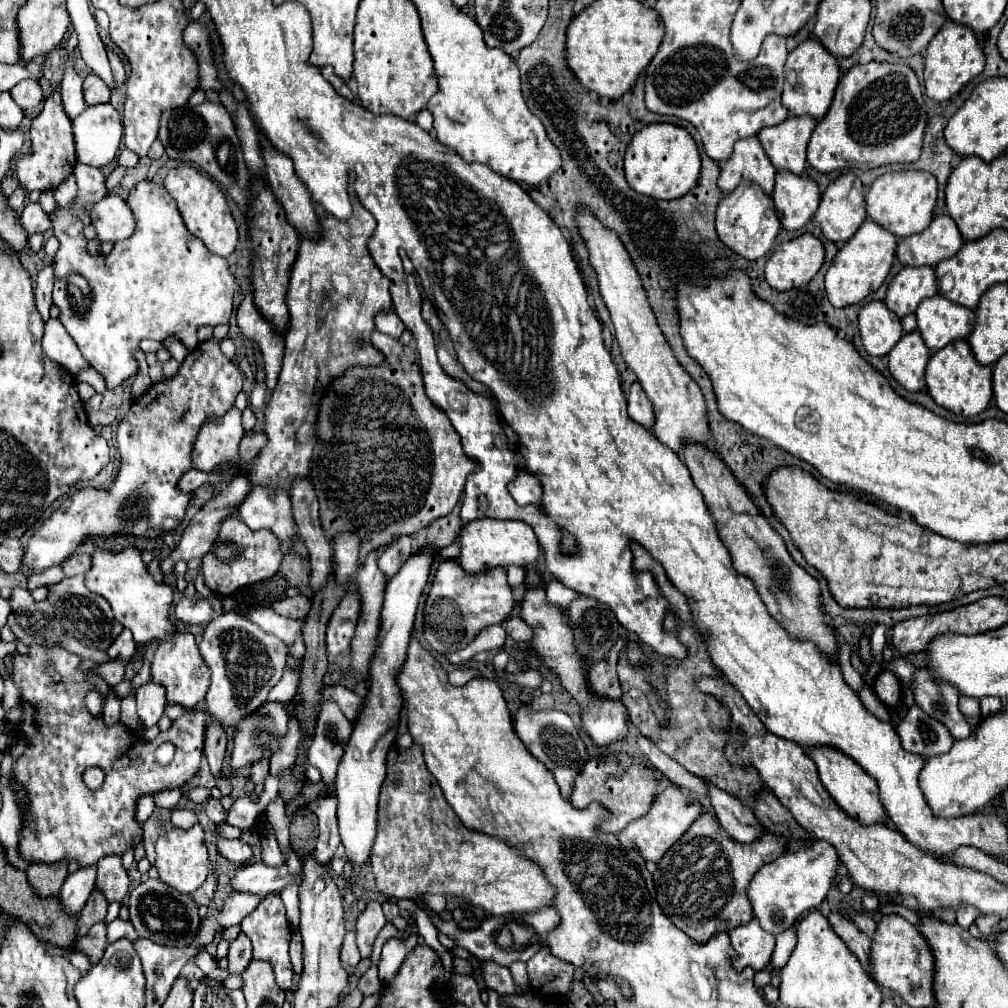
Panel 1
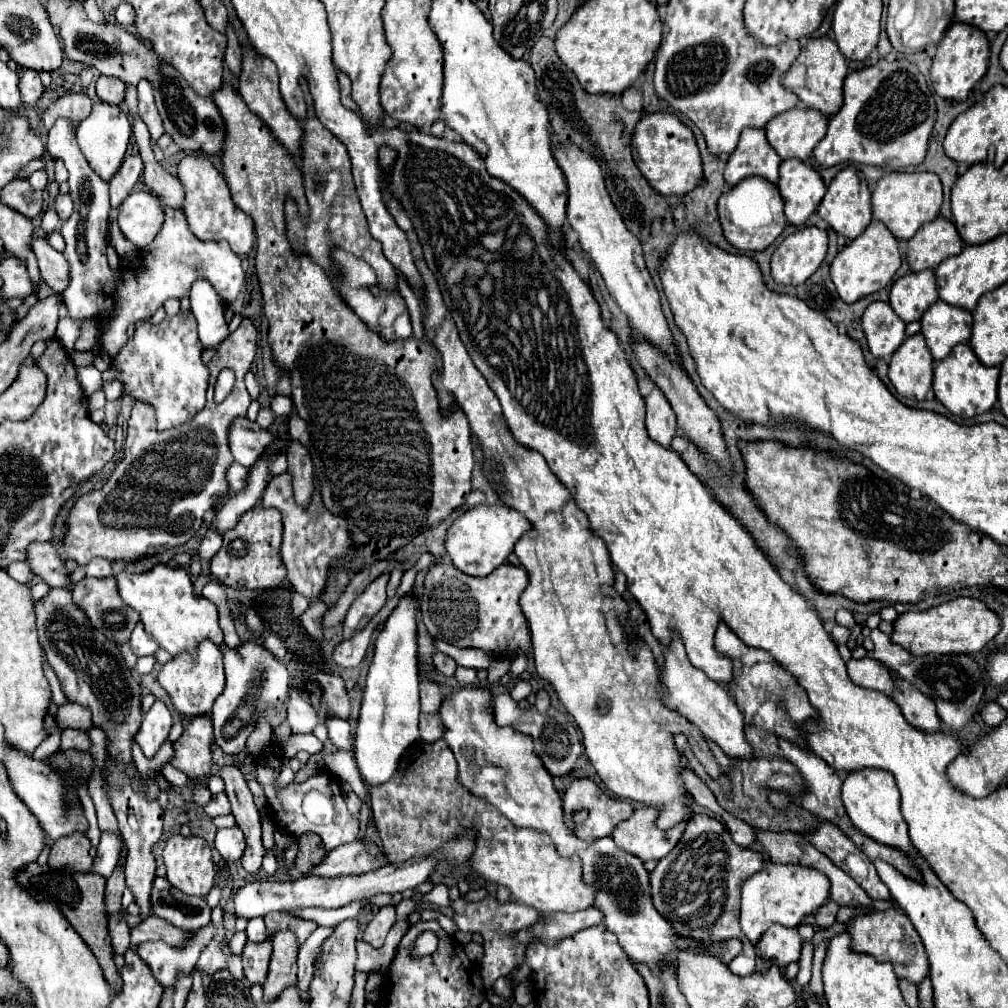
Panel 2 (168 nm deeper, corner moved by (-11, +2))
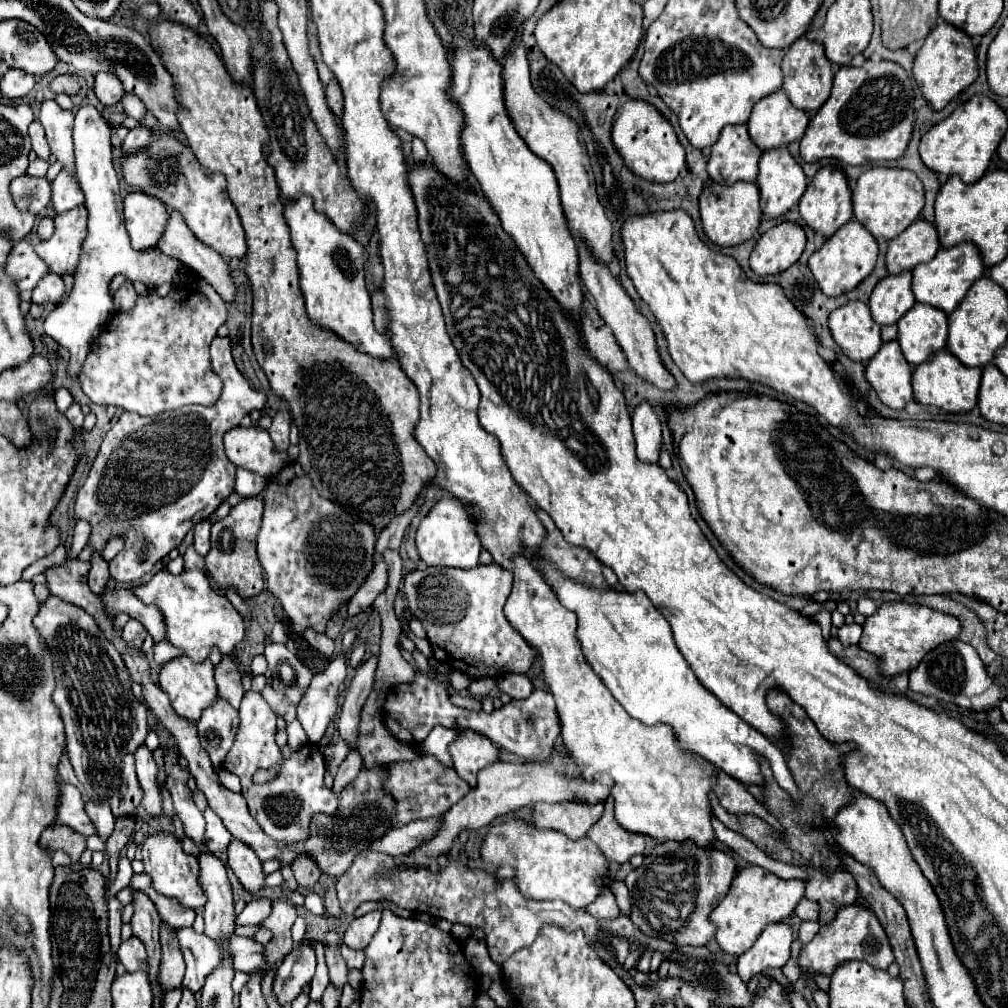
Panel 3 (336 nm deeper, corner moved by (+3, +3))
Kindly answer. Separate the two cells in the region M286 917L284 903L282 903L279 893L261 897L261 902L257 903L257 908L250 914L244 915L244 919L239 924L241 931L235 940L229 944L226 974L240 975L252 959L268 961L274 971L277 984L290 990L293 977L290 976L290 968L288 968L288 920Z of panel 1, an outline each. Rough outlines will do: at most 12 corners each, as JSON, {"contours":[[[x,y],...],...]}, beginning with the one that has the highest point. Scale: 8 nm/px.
{"contours":[[[279,893],[261,897],[239,927],[253,960],[290,990],[288,920]],[[240,931],[229,944],[226,974],[240,975],[252,961],[253,945]]]}

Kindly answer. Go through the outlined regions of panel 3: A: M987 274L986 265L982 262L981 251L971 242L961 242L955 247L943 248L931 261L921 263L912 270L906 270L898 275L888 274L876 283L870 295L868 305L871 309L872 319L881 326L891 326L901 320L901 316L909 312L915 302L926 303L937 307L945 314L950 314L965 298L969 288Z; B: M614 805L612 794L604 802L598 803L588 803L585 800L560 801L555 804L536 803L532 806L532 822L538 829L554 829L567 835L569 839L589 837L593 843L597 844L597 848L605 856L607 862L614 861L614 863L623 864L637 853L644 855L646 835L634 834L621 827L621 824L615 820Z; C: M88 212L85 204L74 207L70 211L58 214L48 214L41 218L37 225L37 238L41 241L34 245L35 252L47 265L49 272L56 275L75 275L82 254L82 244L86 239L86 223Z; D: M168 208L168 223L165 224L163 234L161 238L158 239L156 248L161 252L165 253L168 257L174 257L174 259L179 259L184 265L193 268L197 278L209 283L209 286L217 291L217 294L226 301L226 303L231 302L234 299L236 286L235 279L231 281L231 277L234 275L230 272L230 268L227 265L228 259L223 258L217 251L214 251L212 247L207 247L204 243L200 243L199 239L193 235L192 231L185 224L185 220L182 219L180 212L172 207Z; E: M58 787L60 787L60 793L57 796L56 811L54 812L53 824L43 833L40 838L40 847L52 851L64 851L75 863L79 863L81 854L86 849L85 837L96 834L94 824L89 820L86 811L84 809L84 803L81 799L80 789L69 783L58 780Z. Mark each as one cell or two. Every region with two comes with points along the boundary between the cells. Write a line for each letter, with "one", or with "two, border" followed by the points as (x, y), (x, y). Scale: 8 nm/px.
A: two, border (912, 270), (911, 288), (916, 301)
B: two, border (604, 802), (600, 817), (586, 832), (586, 836)
C: two, border (53, 215), (52, 235), (41, 241)
D: one
E: two, border (52, 825), (58, 823), (66, 825), (85, 836)

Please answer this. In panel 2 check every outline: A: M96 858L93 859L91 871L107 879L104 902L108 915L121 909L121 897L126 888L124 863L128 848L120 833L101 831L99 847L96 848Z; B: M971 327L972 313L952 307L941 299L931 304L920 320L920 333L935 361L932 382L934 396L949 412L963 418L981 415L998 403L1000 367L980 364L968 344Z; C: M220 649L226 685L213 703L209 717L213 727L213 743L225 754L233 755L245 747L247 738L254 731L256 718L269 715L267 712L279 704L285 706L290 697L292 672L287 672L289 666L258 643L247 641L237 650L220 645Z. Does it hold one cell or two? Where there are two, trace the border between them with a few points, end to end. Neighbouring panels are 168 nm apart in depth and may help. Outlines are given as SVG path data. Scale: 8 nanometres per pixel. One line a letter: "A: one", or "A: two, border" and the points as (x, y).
A: two, border (123, 846), (119, 853), (118, 862), (107, 879)
B: two, border (967, 343), (961, 342), (957, 344), (945, 357), (935, 362)
C: one

